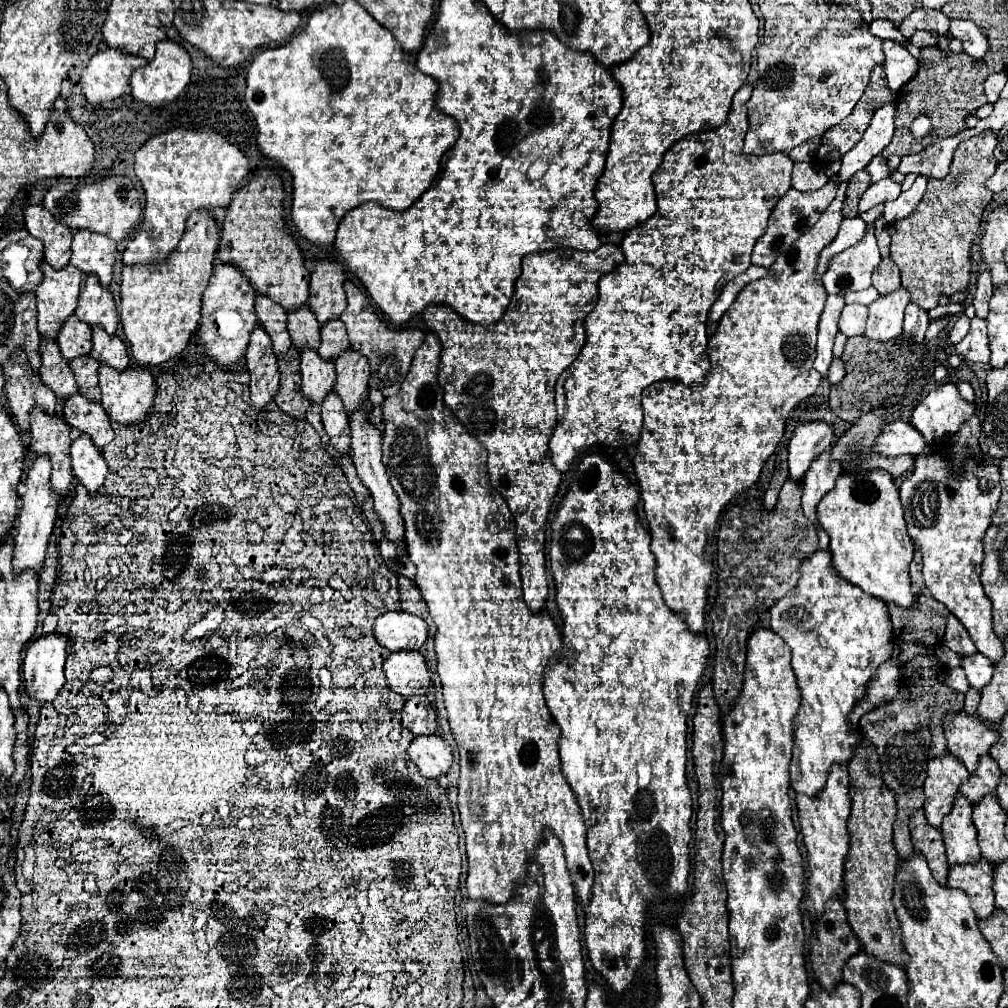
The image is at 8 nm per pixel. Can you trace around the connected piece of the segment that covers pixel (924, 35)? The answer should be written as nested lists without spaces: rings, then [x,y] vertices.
[[[916,32],[912,38],[910,38],[910,44],[918,46],[918,48],[924,48],[924,46],[936,46],[938,42],[938,36],[934,32]]]

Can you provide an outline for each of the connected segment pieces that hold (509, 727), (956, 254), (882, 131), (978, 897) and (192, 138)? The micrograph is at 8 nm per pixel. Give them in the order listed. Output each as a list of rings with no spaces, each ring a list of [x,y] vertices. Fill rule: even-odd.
[[[434,332],[426,334],[424,344],[416,350],[416,356],[412,360],[410,372],[404,378],[404,384],[396,396],[390,396],[384,400],[382,410],[384,410],[384,438],[382,438],[382,464],[388,470],[390,484],[400,498],[400,512],[404,516],[404,526],[406,526],[406,548],[410,554],[410,560],[416,564],[416,584],[428,604],[430,618],[434,620],[438,634],[436,634],[436,658],[438,658],[438,674],[442,678],[442,692],[444,692],[444,704],[448,710],[448,720],[450,728],[454,734],[454,740],[458,742],[458,752],[460,752],[460,782],[458,782],[458,810],[460,810],[460,820],[462,828],[466,834],[466,854],[468,854],[468,878],[466,878],[466,890],[472,900],[484,898],[492,904],[504,904],[510,900],[514,892],[514,884],[520,882],[526,876],[528,868],[528,854],[540,844],[542,840],[542,830],[552,828],[554,834],[560,838],[568,862],[568,872],[572,876],[572,884],[576,888],[576,896],[582,900],[582,904],[588,904],[588,896],[592,892],[592,864],[588,858],[588,848],[586,848],[586,824],[578,806],[578,800],[566,782],[562,774],[562,764],[560,764],[560,754],[558,754],[558,738],[560,738],[560,728],[554,722],[544,694],[542,694],[542,676],[544,668],[550,662],[550,656],[554,656],[562,648],[560,632],[554,626],[552,618],[548,616],[546,610],[532,614],[532,610],[526,606],[522,598],[522,582],[520,582],[520,562],[518,562],[518,544],[516,544],[516,534],[514,534],[514,516],[506,504],[506,500],[490,486],[488,478],[488,468],[486,468],[486,448],[480,444],[468,430],[456,420],[454,412],[442,402],[442,388],[438,384],[438,366],[440,366],[440,340]]]
[[[984,130],[980,136],[974,136],[964,140],[954,154],[950,172],[944,180],[934,180],[928,178],[928,188],[920,200],[920,204],[916,206],[916,210],[906,216],[904,220],[890,224],[890,236],[892,236],[892,244],[890,244],[890,256],[896,262],[896,266],[902,272],[902,286],[910,290],[912,294],[912,302],[918,304],[924,310],[930,310],[934,306],[938,306],[938,300],[942,294],[950,296],[954,292],[966,290],[968,288],[968,280],[970,280],[970,248],[974,238],[980,232],[980,222],[982,222],[982,212],[984,208],[990,204],[992,200],[992,192],[986,190],[984,182],[994,174],[996,170],[996,158],[994,158],[994,146],[997,145],[997,136],[992,130]],[[962,174],[962,180],[956,182],[956,176]]]
[[[884,104],[884,108],[878,108],[874,112],[872,124],[864,132],[862,140],[842,156],[842,170],[840,180],[848,180],[854,172],[868,166],[868,162],[878,156],[892,140],[894,134],[894,110],[896,104]]]
[[[978,860],[976,864],[950,866],[948,886],[960,888],[970,898],[972,910],[978,918],[988,918],[994,910],[994,892],[992,892],[992,866],[988,860]]]
[[[174,126],[168,132],[148,138],[136,150],[134,170],[146,192],[146,206],[140,228],[124,250],[124,264],[162,262],[178,246],[190,212],[212,212],[216,206],[228,206],[238,182],[250,172],[250,166],[248,158],[220,132]]]

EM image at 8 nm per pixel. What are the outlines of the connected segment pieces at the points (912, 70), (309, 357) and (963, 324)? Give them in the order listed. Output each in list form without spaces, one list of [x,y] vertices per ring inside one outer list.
[[[884,40],[884,72],[888,78],[888,86],[898,92],[912,76],[918,72],[918,60],[906,50],[904,44],[894,40]]]
[[[310,348],[300,352],[300,374],[302,374],[302,392],[312,402],[322,402],[332,390],[336,374],[332,360],[320,360],[320,354]]]
[[[960,316],[958,318],[958,322],[954,324],[954,328],[950,330],[950,336],[948,336],[948,340],[952,342],[952,344],[956,344],[956,342],[960,342],[966,334],[968,334],[968,328],[970,328],[970,318],[968,316]]]

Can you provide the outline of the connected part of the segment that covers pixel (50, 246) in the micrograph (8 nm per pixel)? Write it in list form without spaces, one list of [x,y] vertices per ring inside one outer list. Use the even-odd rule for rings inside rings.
[[[42,204],[28,206],[24,210],[24,218],[28,232],[44,244],[44,260],[52,268],[68,266],[72,244],[70,228],[56,220]]]

